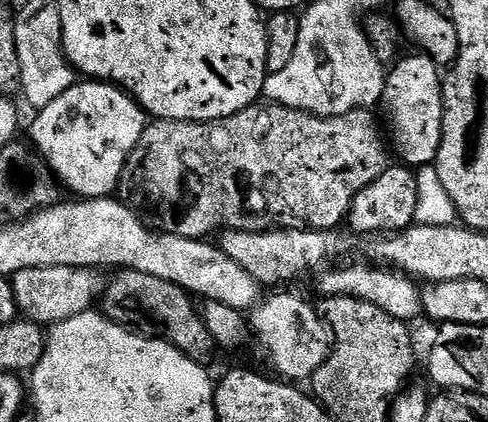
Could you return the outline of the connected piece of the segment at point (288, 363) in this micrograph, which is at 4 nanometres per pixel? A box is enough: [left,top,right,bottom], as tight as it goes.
[248,291,332,383]

